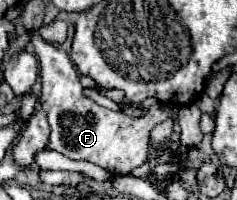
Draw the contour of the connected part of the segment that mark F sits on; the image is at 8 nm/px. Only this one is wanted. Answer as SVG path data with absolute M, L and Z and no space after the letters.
M32 28L28 32L30 42L40 60L40 78L42 78L40 108L46 112L50 124L50 138L46 150L60 152L70 160L92 162L108 170L110 174L126 174L136 166L140 166L148 158L150 130L156 124L164 122L168 116L176 116L178 110L166 104L154 104L150 106L150 112L144 118L130 118L124 112L116 112L96 104L84 94L84 86L80 84L78 72L68 54L46 42L38 34L38 28Z

